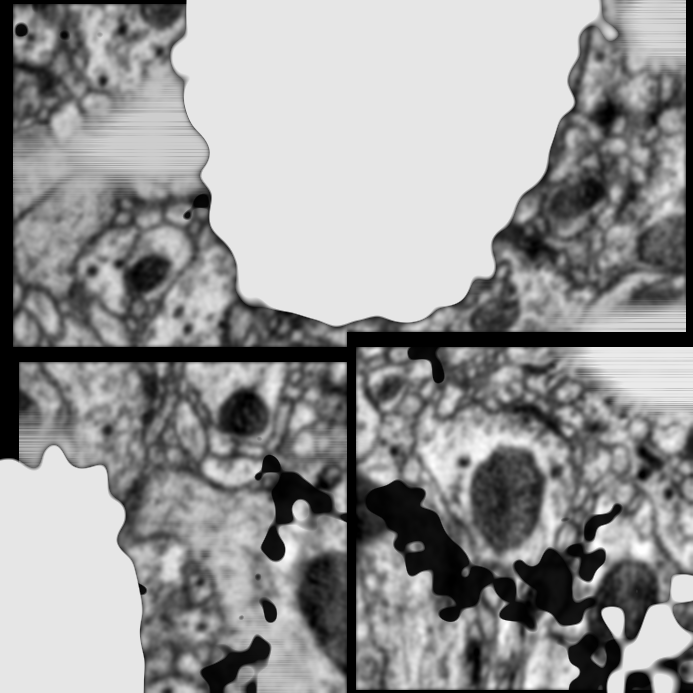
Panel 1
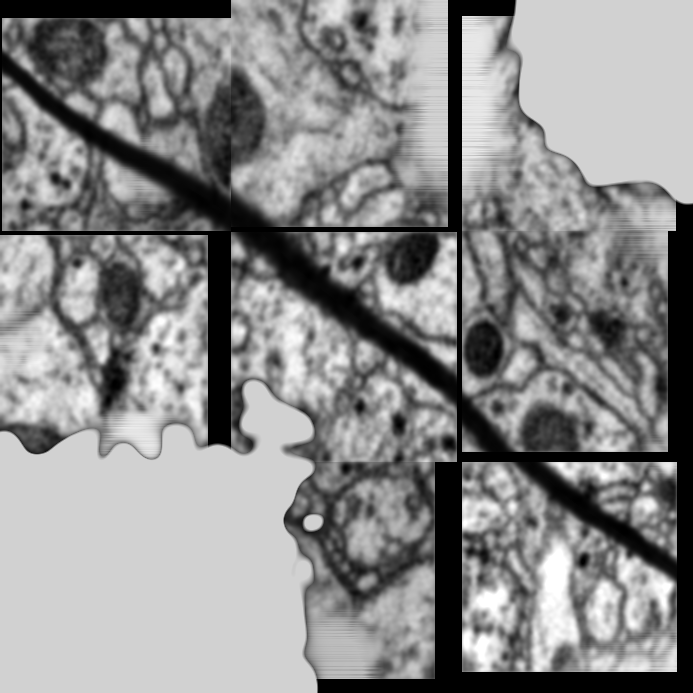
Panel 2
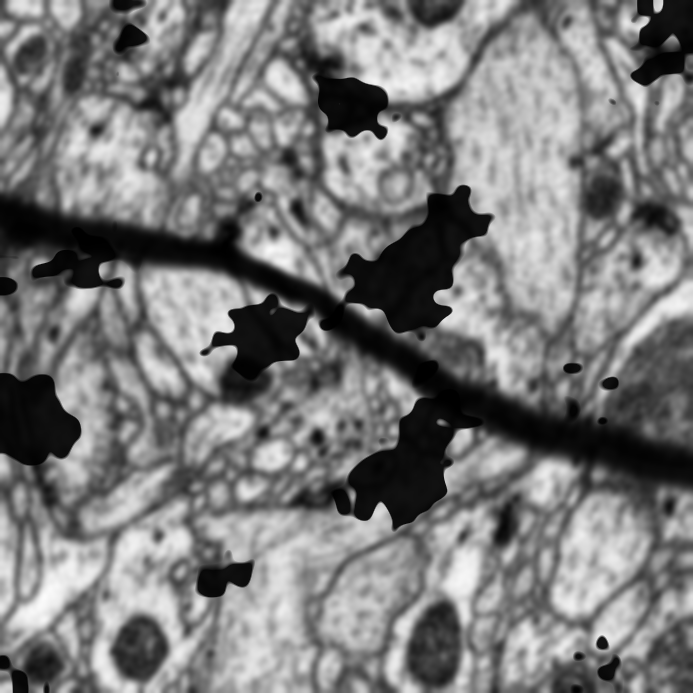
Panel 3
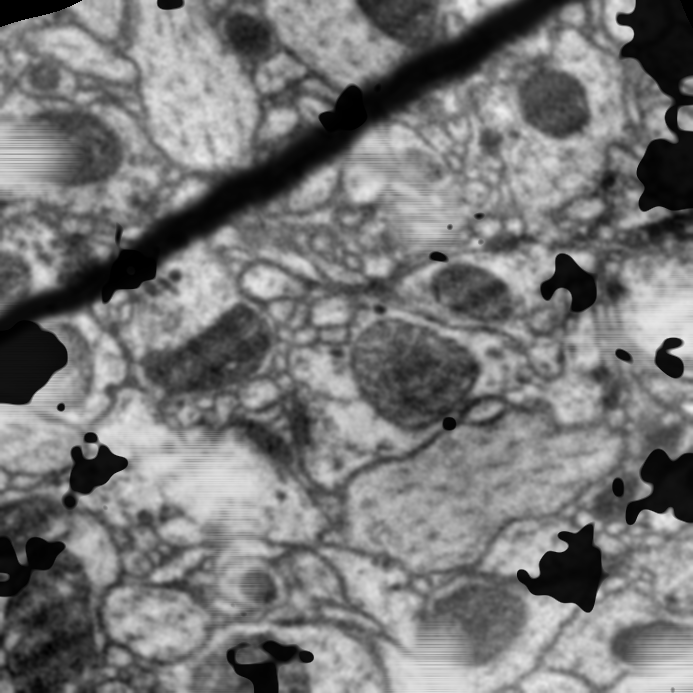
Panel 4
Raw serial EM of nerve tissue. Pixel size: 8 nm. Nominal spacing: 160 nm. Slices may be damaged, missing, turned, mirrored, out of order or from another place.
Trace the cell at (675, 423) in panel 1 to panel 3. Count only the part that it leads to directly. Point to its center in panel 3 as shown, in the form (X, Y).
(281, 78)

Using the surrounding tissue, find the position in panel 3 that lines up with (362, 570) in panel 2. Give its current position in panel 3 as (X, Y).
(422, 130)

